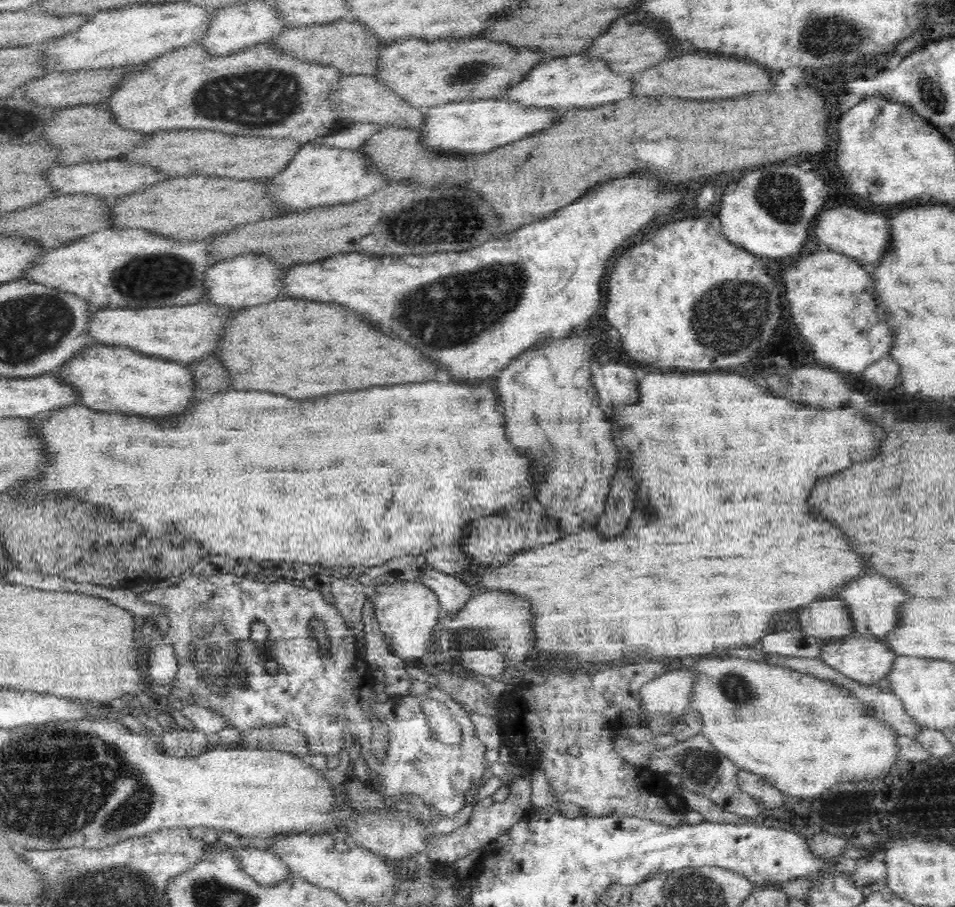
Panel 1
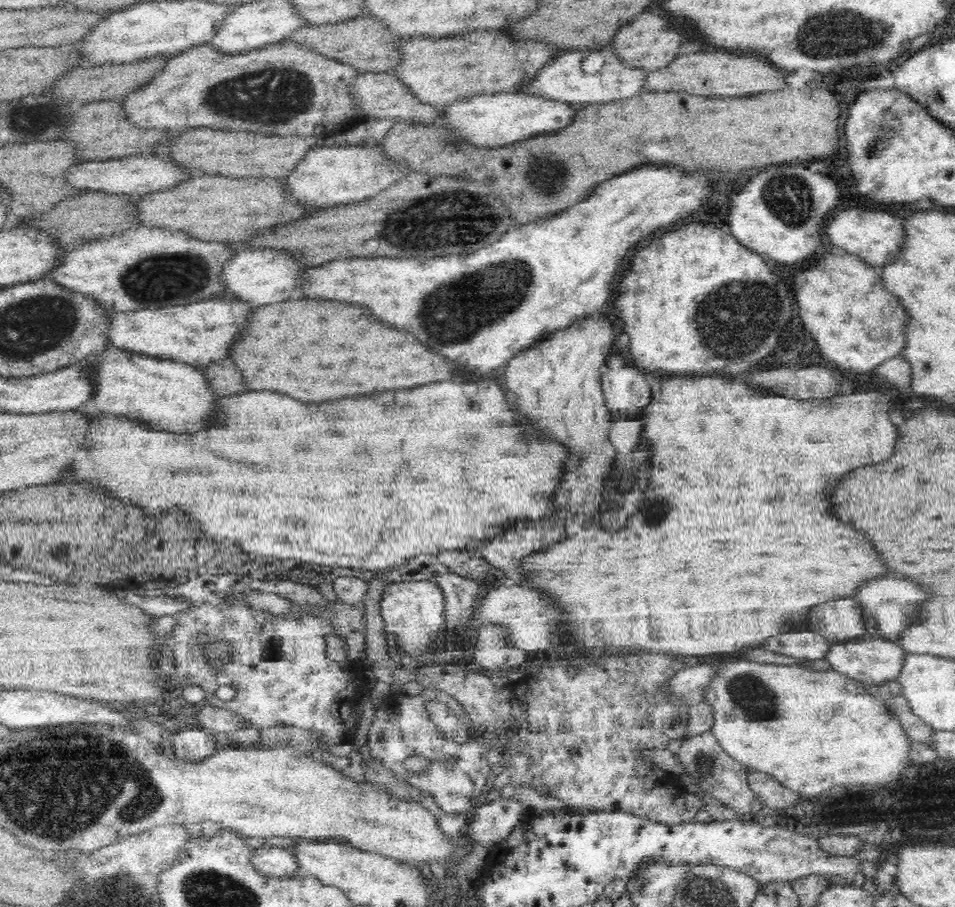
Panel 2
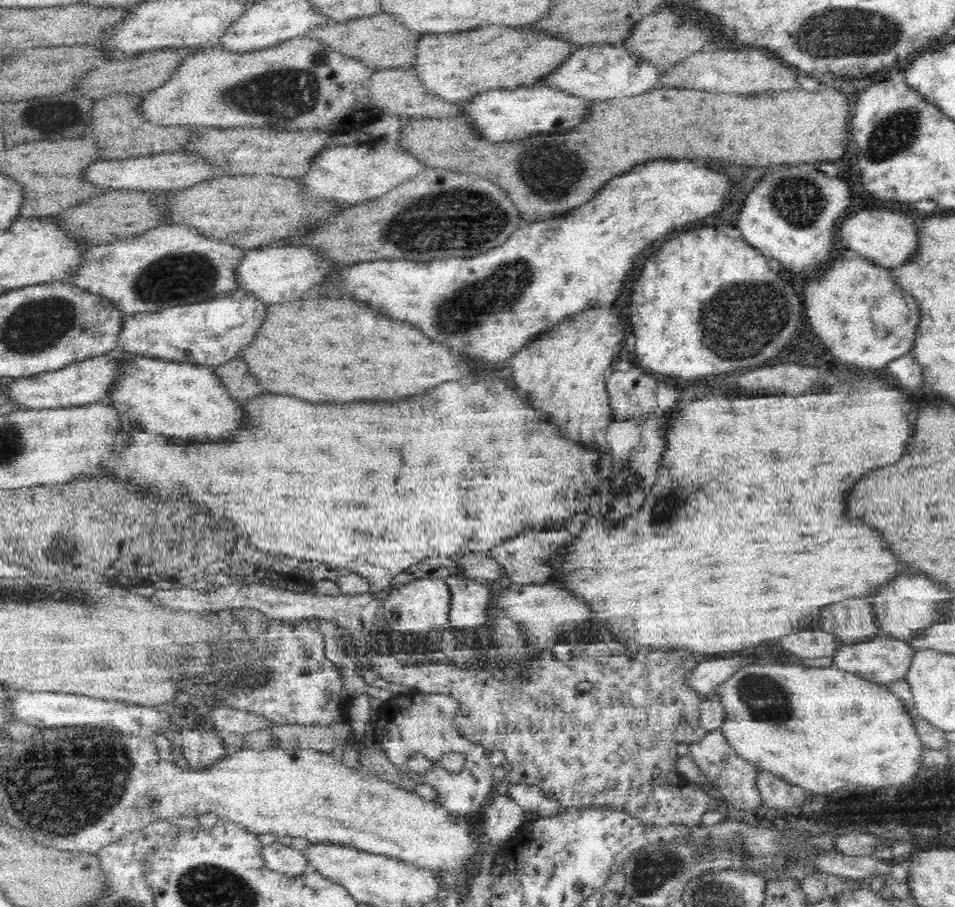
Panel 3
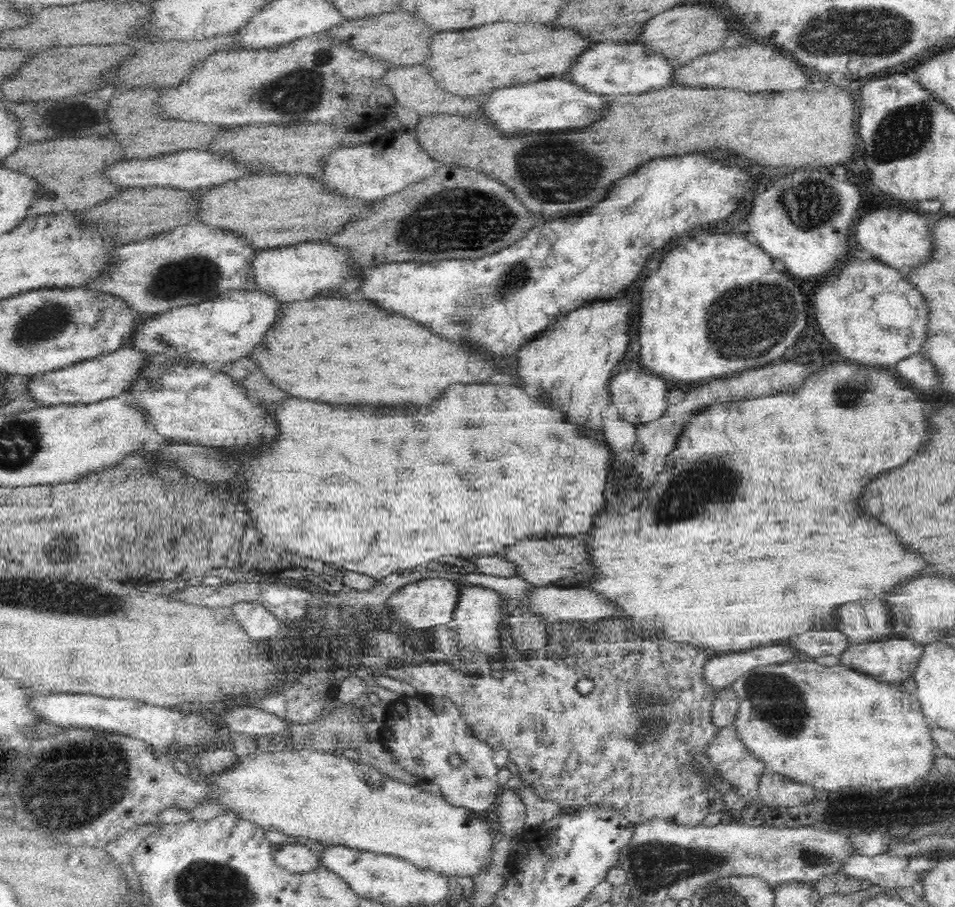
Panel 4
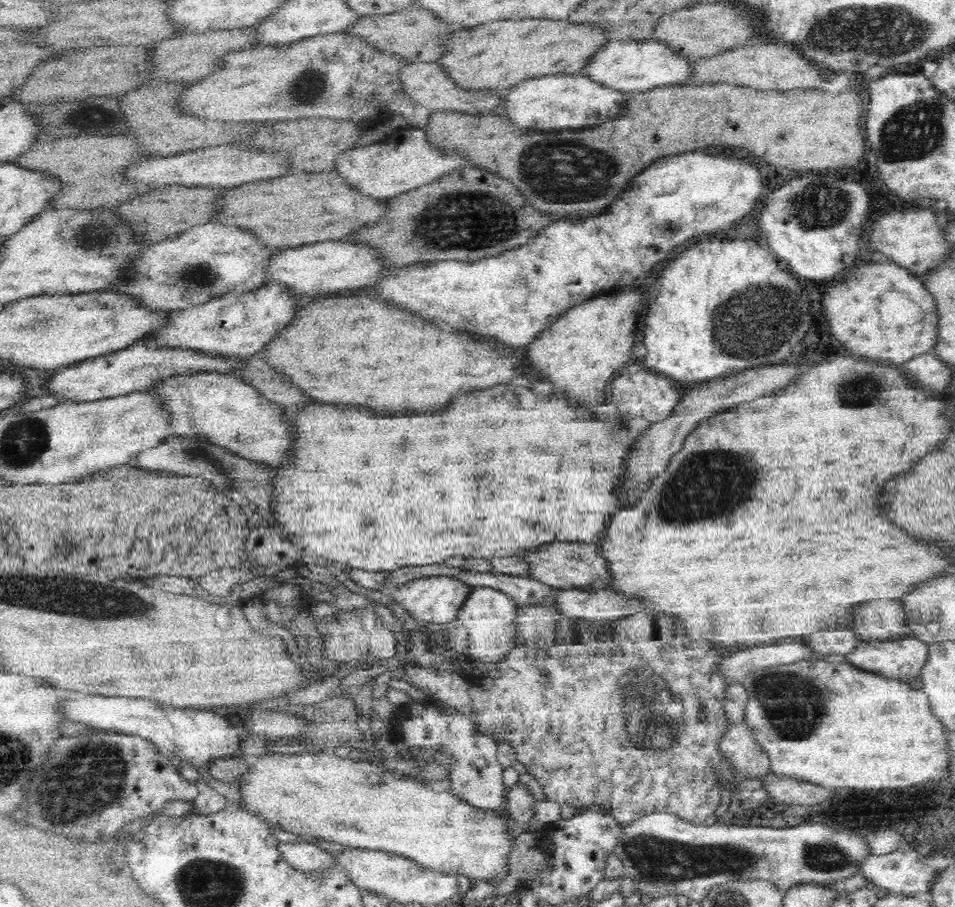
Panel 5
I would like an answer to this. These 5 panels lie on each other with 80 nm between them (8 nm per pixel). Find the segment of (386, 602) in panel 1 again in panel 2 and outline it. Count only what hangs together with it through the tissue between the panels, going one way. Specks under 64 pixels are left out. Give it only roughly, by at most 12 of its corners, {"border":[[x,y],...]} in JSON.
{"border":[[436,581],[389,582],[385,632],[418,658],[446,624]]}

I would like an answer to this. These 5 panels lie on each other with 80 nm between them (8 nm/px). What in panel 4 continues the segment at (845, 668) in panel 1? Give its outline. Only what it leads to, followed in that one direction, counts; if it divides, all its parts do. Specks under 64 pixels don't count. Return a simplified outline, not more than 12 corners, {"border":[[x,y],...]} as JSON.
{"border":[[852,642],[840,662],[886,682],[914,677],[925,646]]}

